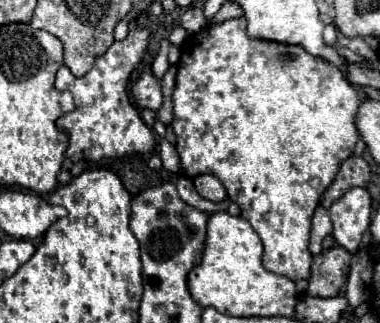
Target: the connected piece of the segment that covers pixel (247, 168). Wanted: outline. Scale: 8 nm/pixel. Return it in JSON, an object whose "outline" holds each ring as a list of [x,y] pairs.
{"outline":[[[232,18],[232,20],[224,20],[222,24],[212,24],[212,26],[204,28],[202,32],[186,38],[186,42],[182,44],[182,56],[178,62],[176,88],[172,94],[172,102],[174,102],[174,134],[178,138],[176,150],[182,160],[180,162],[182,172],[190,178],[194,178],[196,174],[214,174],[224,184],[228,198],[240,206],[242,216],[252,224],[252,228],[262,238],[262,246],[264,246],[262,262],[264,262],[266,270],[270,270],[274,274],[282,274],[294,282],[302,280],[302,278],[308,280],[310,278],[308,272],[310,272],[310,264],[312,264],[312,254],[308,250],[312,214],[320,202],[324,188],[328,188],[328,184],[332,184],[332,180],[336,178],[336,168],[340,168],[340,160],[346,160],[354,152],[356,142],[360,140],[360,134],[356,132],[356,108],[360,106],[360,98],[358,98],[358,92],[352,88],[352,84],[348,84],[348,80],[344,80],[344,74],[334,64],[308,54],[300,46],[286,46],[286,44],[248,38],[246,20]]]}

